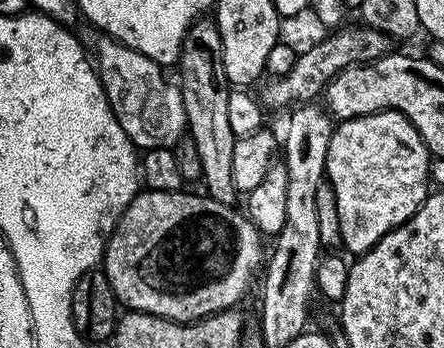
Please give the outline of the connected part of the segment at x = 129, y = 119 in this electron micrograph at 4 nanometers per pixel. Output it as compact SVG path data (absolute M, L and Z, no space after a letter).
M87 28L81 34L81 41L84 47L89 48L89 57L98 74L105 96L111 105L111 111L117 116L117 124L129 136L129 140L140 151L152 150L153 148L173 148L184 137L187 128L187 117L181 100L181 92L174 81L166 78L164 67L158 61L150 58L148 54L137 52L133 46L127 46L118 37L108 36L95 28Z

